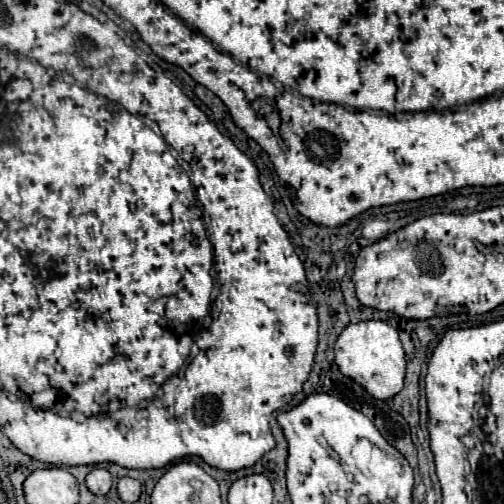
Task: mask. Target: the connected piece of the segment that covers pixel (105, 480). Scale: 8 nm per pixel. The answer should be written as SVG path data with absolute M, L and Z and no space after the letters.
M94 468L94 470L86 476L86 486L88 486L88 490L90 490L92 494L104 496L104 494L110 490L110 486L112 486L112 476L110 476L110 472L104 470L104 468Z

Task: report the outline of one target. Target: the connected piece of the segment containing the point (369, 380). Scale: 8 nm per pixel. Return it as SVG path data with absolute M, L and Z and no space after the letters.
M364 320L348 324L334 344L334 354L336 354L334 362L340 368L340 372L358 382L370 396L378 400L388 400L402 390L406 356L394 326L380 320Z

